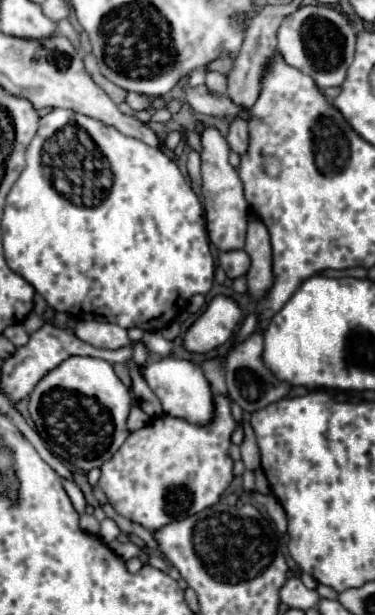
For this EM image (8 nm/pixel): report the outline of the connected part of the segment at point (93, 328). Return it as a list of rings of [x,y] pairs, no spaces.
[[[82,320],[77,322],[72,332],[78,339],[100,349],[120,349],[134,343],[128,339],[126,329],[108,321]]]

